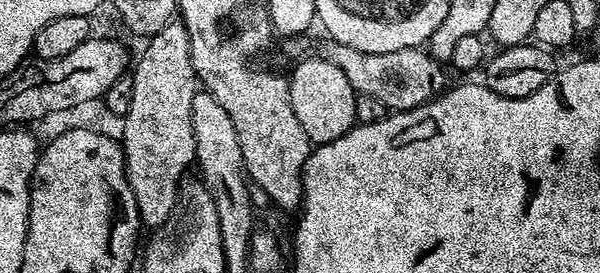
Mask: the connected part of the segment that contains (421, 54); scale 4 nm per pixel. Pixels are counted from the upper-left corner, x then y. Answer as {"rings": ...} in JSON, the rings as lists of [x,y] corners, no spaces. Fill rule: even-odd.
{"rings":[[[330,42],[328,46],[323,51],[324,58],[339,66],[351,81],[353,90],[360,95],[378,97],[386,108],[393,111],[409,111],[419,107],[439,95],[448,84],[442,62],[422,48],[408,47],[392,53],[364,53],[342,43]]]}

